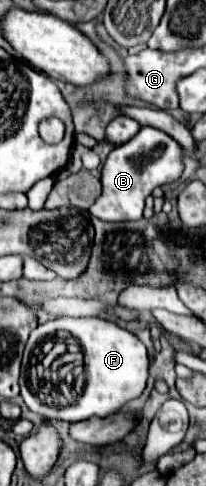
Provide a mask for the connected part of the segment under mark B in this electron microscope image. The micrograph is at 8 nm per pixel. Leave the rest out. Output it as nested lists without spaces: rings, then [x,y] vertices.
[[[141,128],[129,142],[115,146],[107,156],[101,172],[103,192],[89,208],[91,216],[105,220],[105,222],[123,222],[123,220],[141,220],[145,198],[151,194],[153,188],[161,184],[175,182],[183,172],[181,162],[181,148],[179,144],[161,130],[155,128]]]

